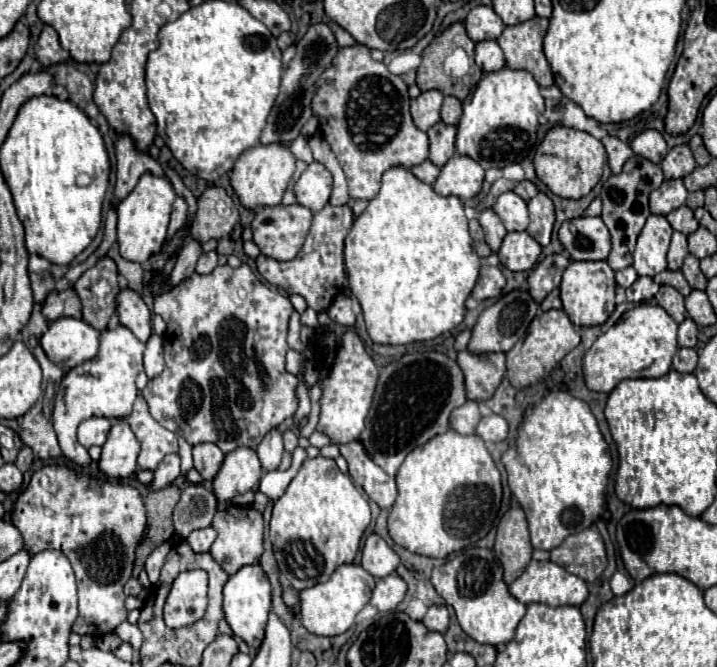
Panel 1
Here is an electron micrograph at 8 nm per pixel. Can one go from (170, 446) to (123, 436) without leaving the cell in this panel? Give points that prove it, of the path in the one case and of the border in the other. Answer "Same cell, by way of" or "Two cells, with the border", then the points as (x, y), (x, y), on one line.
Two cells, with the border (125, 418), (137, 441), (140, 443), (137, 459), (139, 469)

